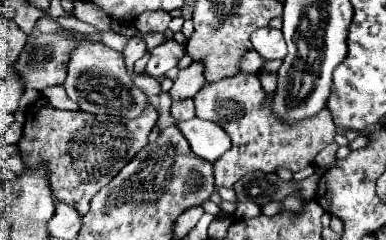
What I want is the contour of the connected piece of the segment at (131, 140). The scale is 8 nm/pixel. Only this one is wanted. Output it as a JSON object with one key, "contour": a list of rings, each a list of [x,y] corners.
{"contour":[[[39,98],[25,110],[23,138],[17,146],[23,162],[31,168],[47,160],[55,198],[73,206],[79,216],[85,216],[91,198],[101,190],[101,186],[109,184],[111,178],[147,144],[147,136],[157,124],[157,116],[159,114],[153,106],[147,106],[145,112],[135,120],[93,116],[83,110],[57,110],[45,102],[45,98]]]}

